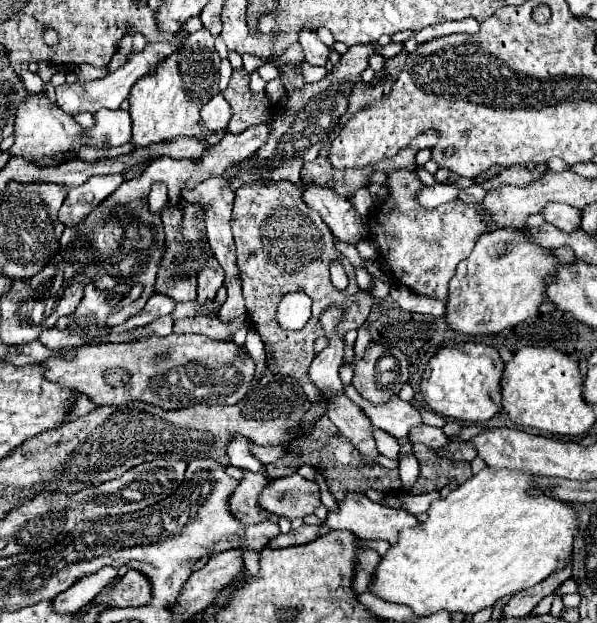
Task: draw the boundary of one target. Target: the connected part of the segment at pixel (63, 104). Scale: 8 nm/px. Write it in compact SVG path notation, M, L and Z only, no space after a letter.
M147 43L147 47L143 49L143 53L139 55L133 55L123 67L119 67L115 73L109 73L107 77L103 79L95 79L95 81L87 81L87 83L73 83L73 85L59 85L55 87L55 95L57 95L57 105L67 111L69 115L77 115L77 113L83 113L83 111L89 111L89 113L97 113L101 107L107 107L107 109L119 109L119 105L123 103L123 99L127 99L133 83L151 73L157 65L157 61L161 61L163 57L167 57L169 53L175 51L175 45L171 43Z

